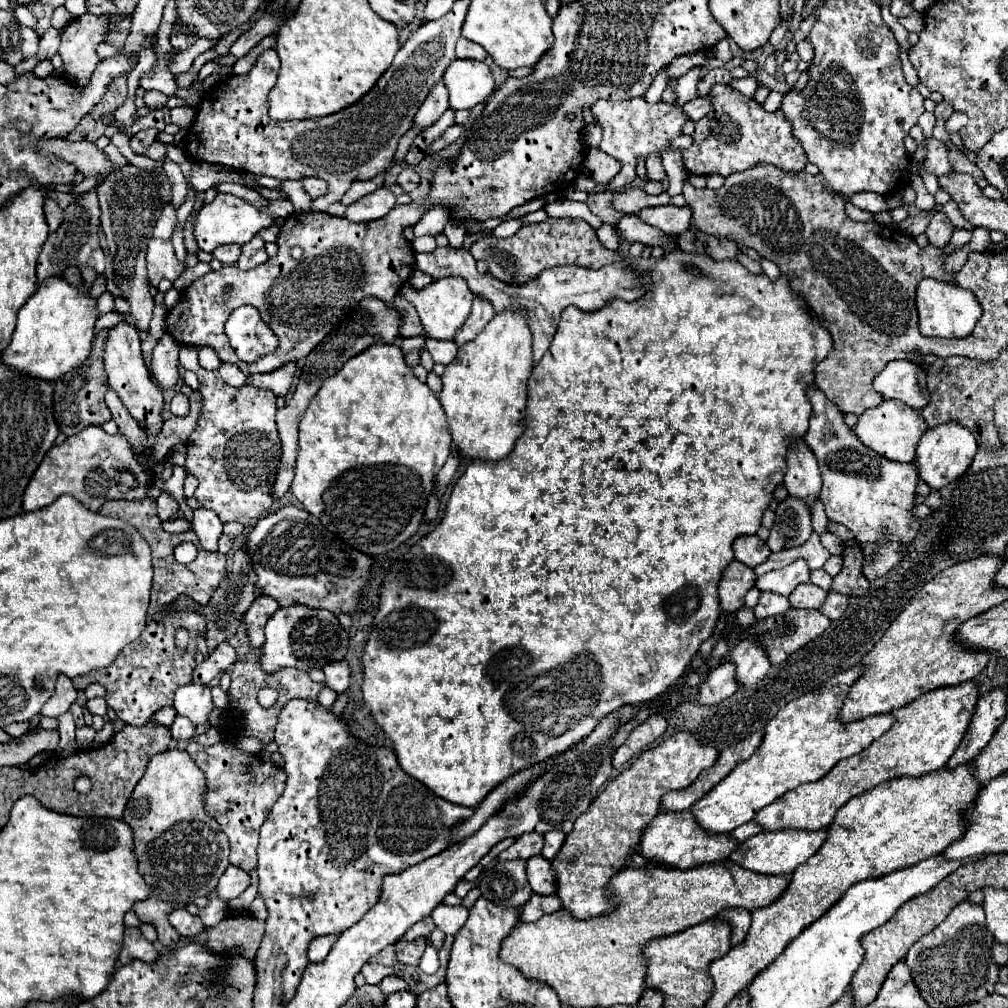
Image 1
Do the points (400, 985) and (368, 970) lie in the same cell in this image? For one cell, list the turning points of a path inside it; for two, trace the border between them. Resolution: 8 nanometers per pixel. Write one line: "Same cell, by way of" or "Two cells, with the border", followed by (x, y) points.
Two cells, with the border (378, 985), (384, 978), (387, 978), (389, 976), (402, 976)

